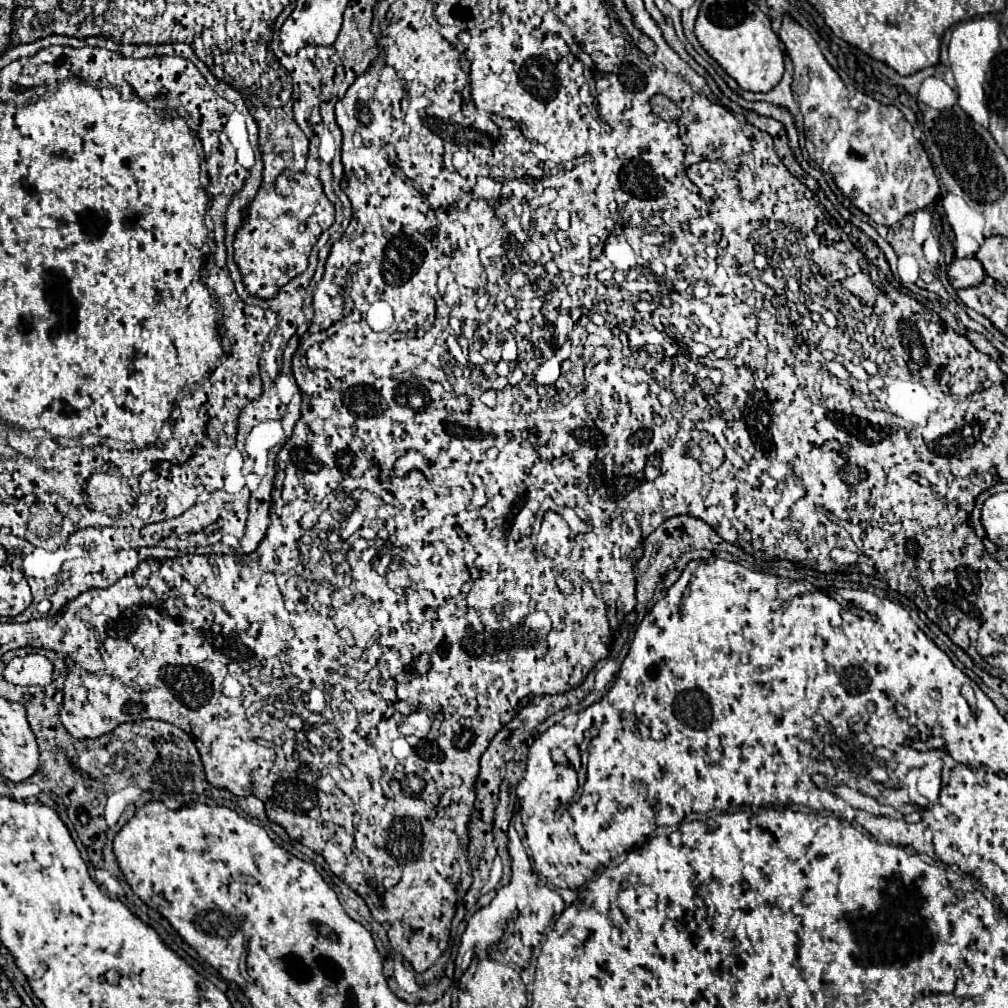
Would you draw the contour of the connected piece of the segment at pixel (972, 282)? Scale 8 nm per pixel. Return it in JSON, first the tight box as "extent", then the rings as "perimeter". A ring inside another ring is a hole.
{"extent":[947,257,985,289],"perimeter":[[[965,257],[965,259],[953,259],[947,275],[949,283],[955,289],[965,289],[981,285],[985,279],[985,269],[975,257]]]}

